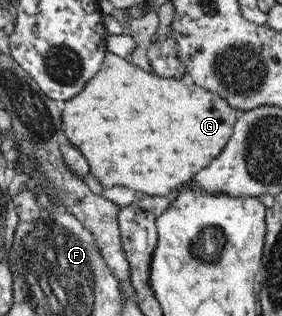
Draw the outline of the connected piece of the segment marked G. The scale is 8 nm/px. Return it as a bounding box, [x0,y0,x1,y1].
[63,51,238,196]

